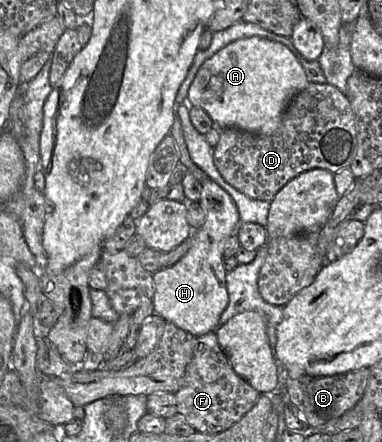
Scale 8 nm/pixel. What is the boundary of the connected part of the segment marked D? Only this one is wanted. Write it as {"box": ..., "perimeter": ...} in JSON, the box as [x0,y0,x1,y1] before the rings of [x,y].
{"box":[214,83,357,202],"perimeter":[[[310,83],[300,91],[289,103],[286,108],[281,125],[279,129],[270,136],[256,135],[249,132],[239,130],[237,128],[223,128],[220,129],[220,138],[217,145],[214,147],[214,164],[218,169],[219,173],[234,188],[236,188],[241,193],[244,193],[250,198],[262,201],[271,202],[278,191],[284,187],[291,179],[295,178],[299,174],[314,169],[320,168],[330,171],[331,173],[337,173],[338,171],[347,168],[351,165],[357,148],[357,129],[356,129],[356,118],[353,110],[351,108],[350,102],[347,97],[335,86],[328,83]]]}

